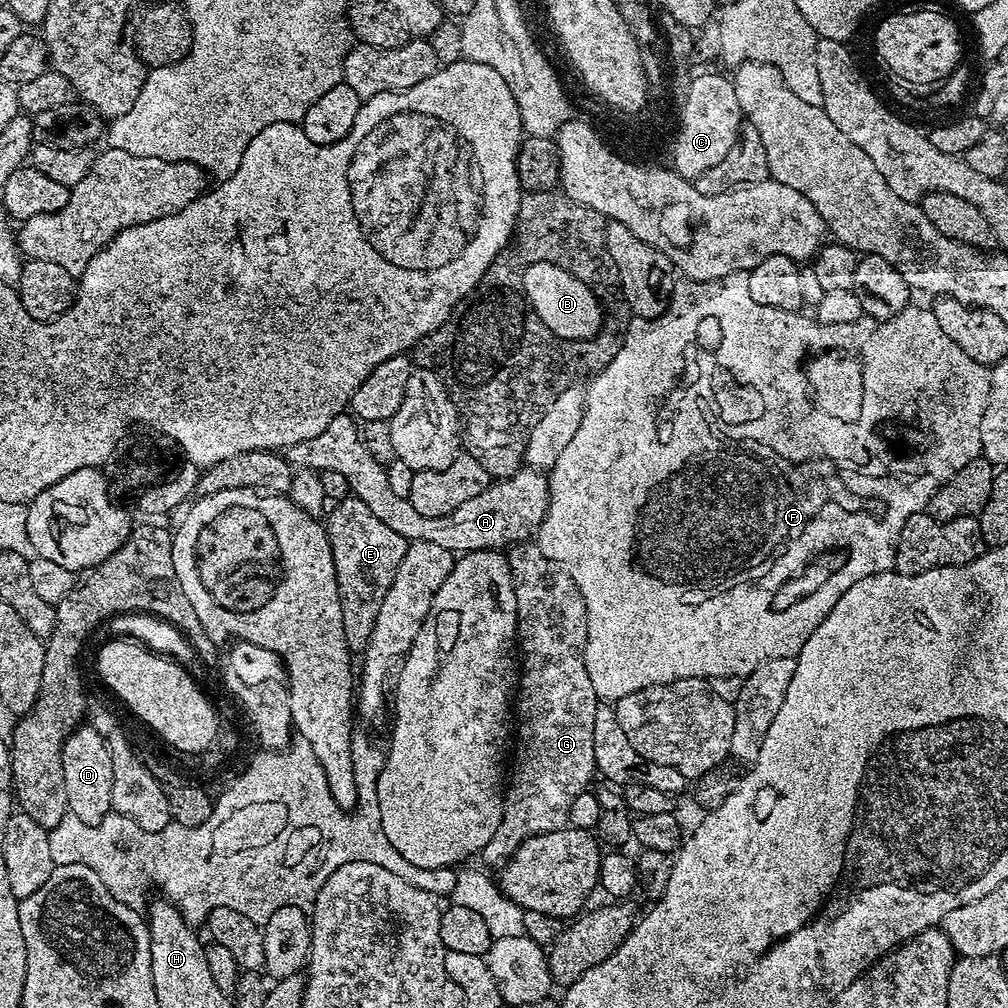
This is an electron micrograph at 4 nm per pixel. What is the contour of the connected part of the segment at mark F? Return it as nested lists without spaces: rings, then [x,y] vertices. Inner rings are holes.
[[[733,272],[732,275],[724,276],[721,280],[689,280],[684,278],[679,282],[680,285],[677,283],[671,289],[668,297],[668,308],[661,316],[652,320],[632,318],[627,321],[626,327],[628,329],[624,332],[624,341],[621,342],[620,349],[613,354],[612,361],[609,359],[605,363],[601,372],[597,372],[591,377],[591,380],[593,379],[592,385],[587,385],[586,388],[584,413],[578,430],[574,433],[574,438],[570,438],[566,450],[562,450],[562,454],[558,454],[558,462],[550,470],[546,518],[540,523],[540,528],[534,537],[534,543],[542,550],[542,554],[546,554],[546,558],[570,569],[574,582],[586,602],[586,614],[588,615],[588,641],[584,651],[586,674],[590,674],[590,682],[594,686],[597,697],[604,702],[615,702],[621,700],[626,694],[634,694],[634,690],[642,690],[655,684],[668,684],[671,680],[681,680],[682,678],[694,678],[695,676],[701,678],[739,676],[743,678],[749,676],[758,665],[770,658],[796,656],[802,650],[802,646],[806,646],[806,638],[810,638],[810,634],[814,634],[814,630],[818,630],[818,626],[826,618],[826,614],[830,614],[834,602],[838,602],[840,593],[844,591],[849,582],[861,580],[879,572],[891,572],[895,569],[896,539],[900,536],[902,526],[915,512],[925,511],[932,495],[955,472],[962,470],[962,466],[966,466],[966,462],[981,455],[980,427],[982,426],[982,414],[986,414],[986,402],[990,394],[992,373],[985,365],[974,362],[974,358],[970,358],[970,354],[966,354],[966,350],[962,350],[962,346],[958,346],[958,342],[954,342],[942,331],[942,326],[938,326],[938,318],[934,318],[931,307],[915,308],[915,306],[909,306],[898,314],[894,314],[894,318],[889,320],[875,320],[873,316],[862,315],[852,322],[838,322],[838,326],[830,326],[829,324],[819,324],[811,315],[803,316],[805,313],[800,310],[795,312],[778,310],[774,306],[762,306],[758,302],[754,302],[754,298],[750,298],[745,273],[742,272]],[[848,384],[852,384],[852,404],[860,404],[860,412],[856,412],[856,416],[844,416],[844,408],[840,408],[840,400],[844,400],[844,396],[848,396]],[[844,428],[848,428],[848,432],[852,432],[852,436],[848,436],[848,440],[856,440],[856,448],[860,448],[860,456],[864,456],[864,464],[868,464],[868,468],[872,468],[872,464],[876,464],[876,468],[880,468],[880,472],[884,472],[884,468],[888,468],[888,472],[892,472],[892,476],[900,476],[900,472],[904,472],[904,464],[908,464],[908,472],[916,472],[916,476],[912,476],[912,492],[908,492],[908,496],[884,496],[884,492],[880,492],[880,496],[876,496],[876,492],[868,492],[868,488],[872,488],[872,484],[868,484],[868,480],[864,480],[864,476],[852,476],[852,472],[844,472]],[[800,571],[808,572],[808,584],[816,591],[808,600],[808,612],[779,612],[778,609],[772,608],[774,592],[794,591],[796,580],[792,576]]]

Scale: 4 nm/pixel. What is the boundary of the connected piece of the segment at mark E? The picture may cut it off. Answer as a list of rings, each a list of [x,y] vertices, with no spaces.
[[[349,495],[344,500],[335,501],[327,513],[326,527],[328,541],[334,554],[334,570],[338,578],[338,594],[342,602],[342,634],[346,634],[346,646],[353,654],[363,653],[370,642],[374,630],[374,622],[378,619],[378,610],[382,607],[382,598],[386,598],[386,590],[390,590],[390,582],[394,582],[394,574],[398,574],[398,566],[406,554],[410,541],[402,538],[394,530],[390,530],[381,520],[366,507],[358,497]]]

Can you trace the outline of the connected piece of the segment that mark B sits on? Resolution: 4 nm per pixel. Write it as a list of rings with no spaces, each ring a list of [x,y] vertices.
[[[536,262],[521,271],[521,292],[544,326],[556,336],[568,340],[591,340],[598,336],[604,319],[603,305],[592,288],[569,271],[550,262]]]

